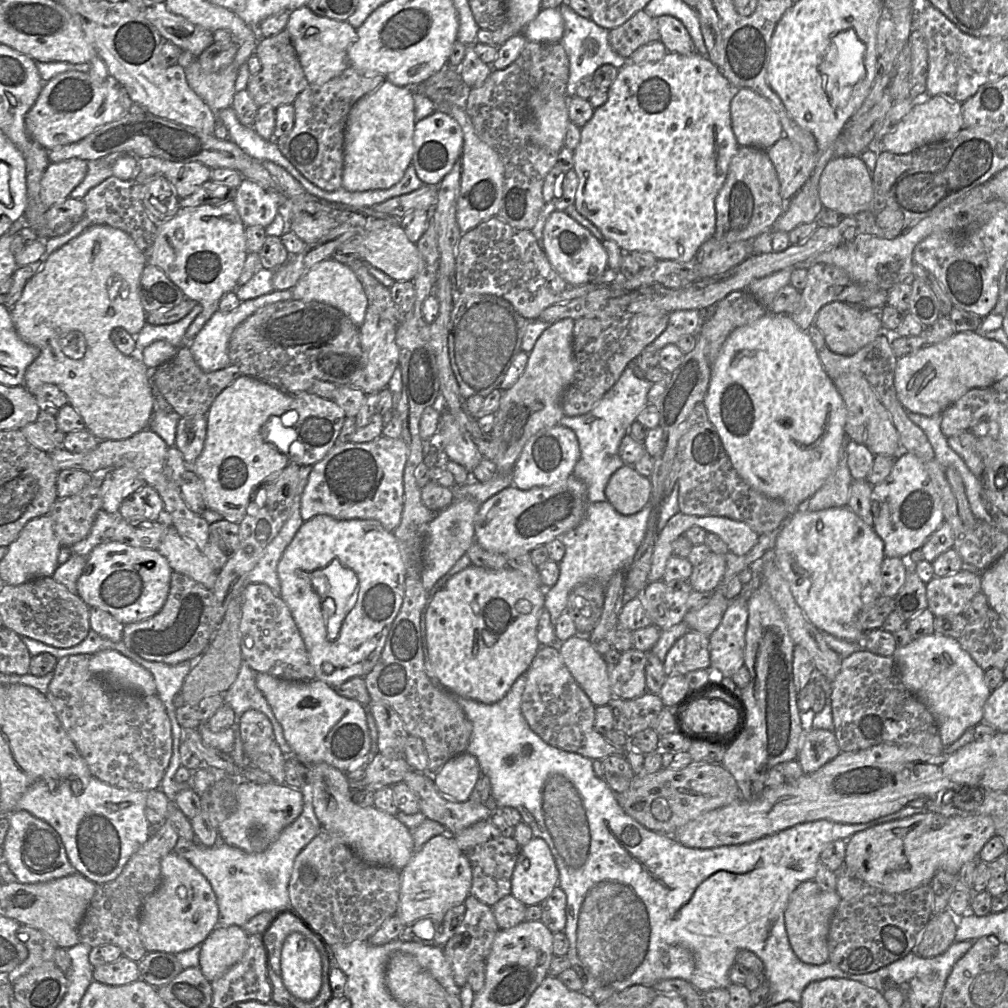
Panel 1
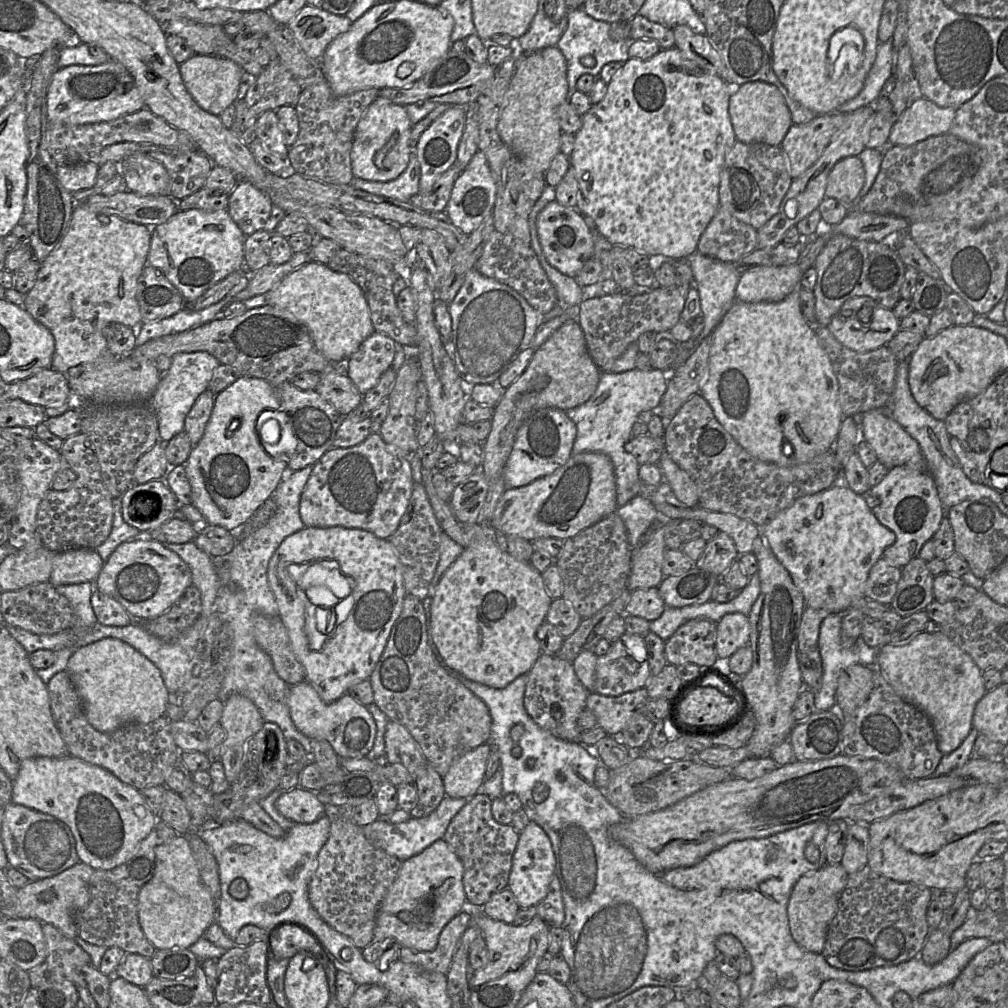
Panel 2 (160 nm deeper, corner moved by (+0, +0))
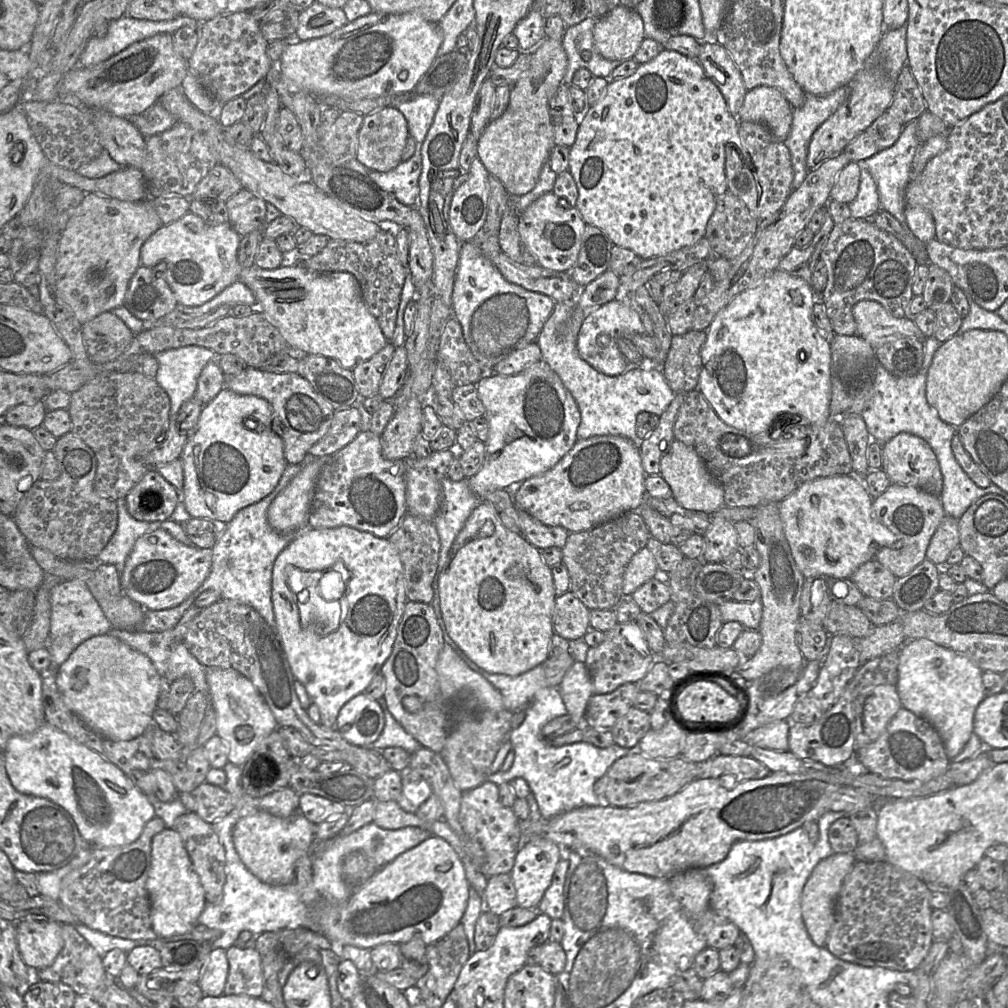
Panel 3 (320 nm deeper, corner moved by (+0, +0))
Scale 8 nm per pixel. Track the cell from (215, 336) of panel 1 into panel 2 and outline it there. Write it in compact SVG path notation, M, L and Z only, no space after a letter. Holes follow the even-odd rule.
M207 351L179 352L171 357L169 369L162 373L160 382L148 401L158 419L159 440L168 442L184 431L185 418L197 397L206 389L219 360Z

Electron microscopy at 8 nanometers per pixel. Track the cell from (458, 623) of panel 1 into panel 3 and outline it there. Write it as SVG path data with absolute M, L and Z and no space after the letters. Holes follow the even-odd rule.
M480 502L466 520L450 548L438 579L438 587L441 616L445 626L444 642L454 649L458 649L457 645L480 668L489 673L516 676L542 664L549 658L549 646L555 633L552 614L556 598L551 568L543 561L540 549L530 544L520 533L510 531L501 523L495 508L490 503Z

